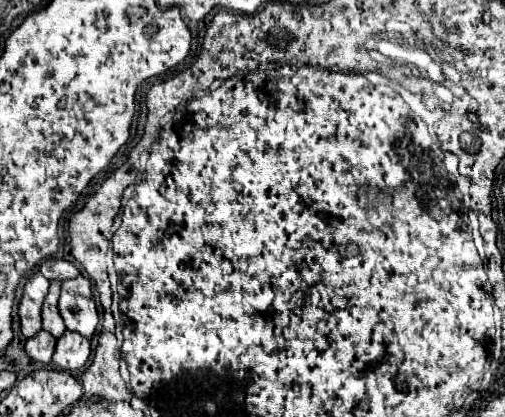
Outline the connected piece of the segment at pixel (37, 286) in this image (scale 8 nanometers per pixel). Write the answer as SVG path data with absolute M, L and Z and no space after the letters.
M41 272L31 274L27 284L23 286L23 296L19 300L19 322L25 338L31 338L41 330L41 306L47 288L49 288L49 280Z

